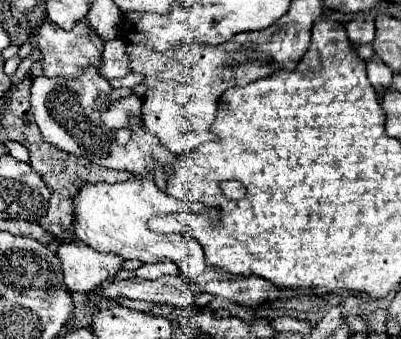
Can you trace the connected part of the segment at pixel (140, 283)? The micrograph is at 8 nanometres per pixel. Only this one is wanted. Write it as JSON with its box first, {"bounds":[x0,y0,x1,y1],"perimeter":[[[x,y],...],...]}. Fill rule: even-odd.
{"bounds":[104,275,196,307],"perimeter":[[[164,275],[154,281],[146,279],[128,279],[128,281],[114,281],[108,289],[104,289],[104,297],[128,297],[128,299],[142,299],[150,303],[166,303],[174,307],[186,307],[196,297],[196,289],[192,293],[190,285],[180,275]]]}

